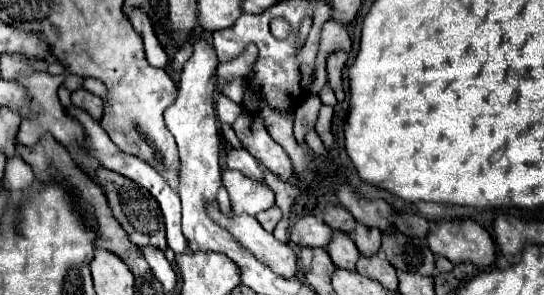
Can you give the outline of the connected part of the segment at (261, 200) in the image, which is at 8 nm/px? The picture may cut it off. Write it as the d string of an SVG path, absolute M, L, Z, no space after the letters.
M225 170L221 174L221 182L229 192L231 208L235 214L251 214L257 216L259 212L271 208L275 204L275 194L267 184L255 182L251 178L243 178L243 174L235 170Z

